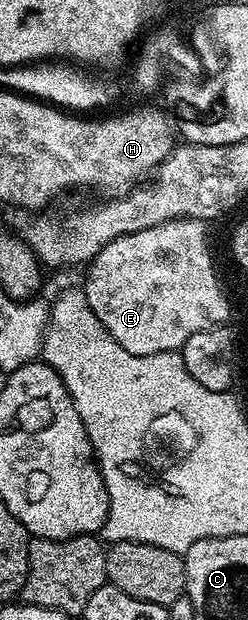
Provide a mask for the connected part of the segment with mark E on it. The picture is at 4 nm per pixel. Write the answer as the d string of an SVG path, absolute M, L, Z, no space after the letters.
M187 218L121 236L108 242L85 269L88 306L128 354L176 352L192 334L227 323L230 304L214 273L206 228L203 221Z

